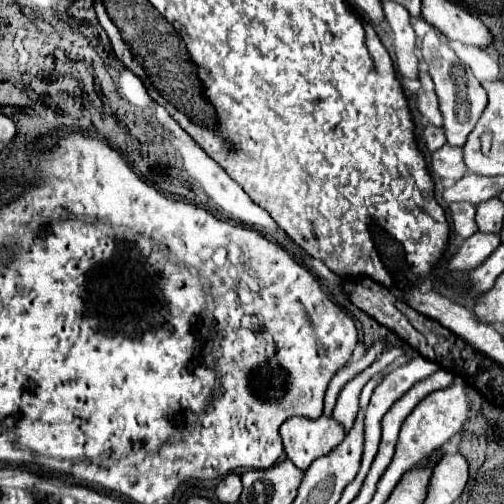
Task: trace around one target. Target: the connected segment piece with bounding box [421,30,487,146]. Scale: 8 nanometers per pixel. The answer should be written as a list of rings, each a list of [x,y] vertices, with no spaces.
[[[435,30],[425,34],[423,44],[421,44],[421,52],[423,52],[423,60],[429,64],[429,76],[435,84],[435,94],[439,98],[439,110],[443,116],[443,128],[445,128],[447,142],[451,146],[463,146],[463,142],[467,140],[467,136],[475,128],[479,114],[485,110],[485,104],[487,104],[485,88],[473,76],[471,68],[465,66],[457,58],[457,54],[449,48],[449,44],[443,40],[443,36],[439,36]]]

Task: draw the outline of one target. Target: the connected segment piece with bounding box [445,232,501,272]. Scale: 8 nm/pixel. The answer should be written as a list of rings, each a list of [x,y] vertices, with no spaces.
[[[475,232],[471,238],[463,242],[459,252],[445,264],[447,270],[453,272],[465,272],[477,268],[497,246],[499,246],[499,236],[497,234],[479,234]]]

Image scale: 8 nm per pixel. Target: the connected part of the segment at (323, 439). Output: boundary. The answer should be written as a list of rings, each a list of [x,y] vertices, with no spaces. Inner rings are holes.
[[[321,416],[317,420],[289,418],[281,426],[285,456],[299,468],[307,470],[313,460],[327,456],[345,438],[343,428],[333,418]]]

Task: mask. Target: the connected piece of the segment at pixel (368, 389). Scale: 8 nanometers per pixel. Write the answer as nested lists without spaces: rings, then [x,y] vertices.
[[[383,374],[373,376],[373,378],[371,378],[371,380],[365,384],[365,388],[363,388],[363,392],[361,392],[361,408],[363,408],[363,410],[367,408],[369,398],[371,398],[371,394],[373,394],[373,390],[375,390],[375,386],[377,386],[381,380],[383,380]]]

